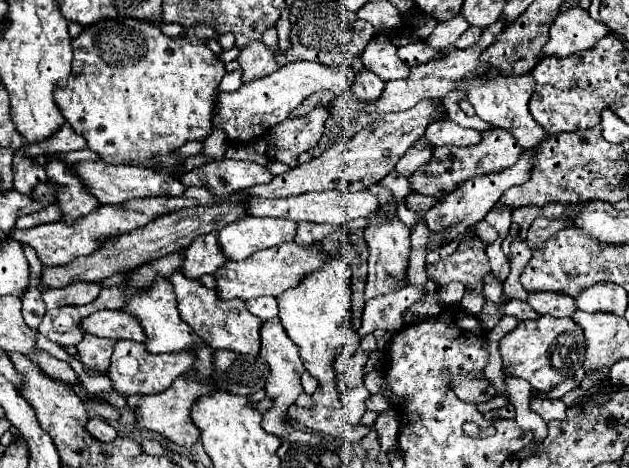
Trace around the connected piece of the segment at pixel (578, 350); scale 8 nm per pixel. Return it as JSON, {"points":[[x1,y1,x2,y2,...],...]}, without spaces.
{"points":[[540,316,536,320,522,320,512,332,500,340,500,354,504,362,504,372,524,378,534,390,550,392,558,382,572,378,584,362,584,332,572,318,552,318]]}

